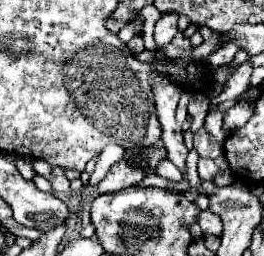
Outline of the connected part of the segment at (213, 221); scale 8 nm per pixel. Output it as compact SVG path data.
M203 210L201 218L199 218L199 226L201 226L203 234L215 234L215 236L223 234L223 222L221 222L221 218L217 218L217 214L213 214L209 210Z

